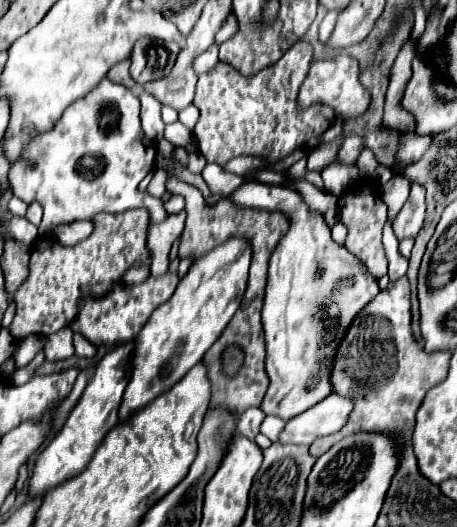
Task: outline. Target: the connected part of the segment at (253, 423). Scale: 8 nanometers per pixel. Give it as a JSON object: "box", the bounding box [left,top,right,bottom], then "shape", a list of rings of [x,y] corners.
{"box":[237,408,265,438],"shape":[[[249,408],[247,412],[243,412],[237,420],[237,432],[247,436],[247,438],[255,438],[255,434],[259,432],[259,424],[263,422],[265,414],[259,408]]]}

